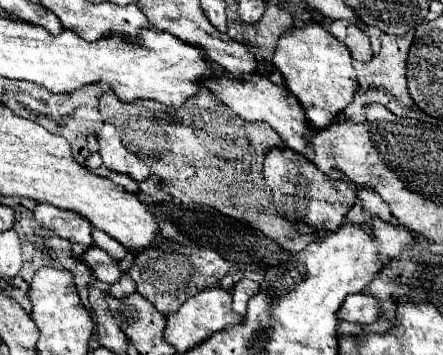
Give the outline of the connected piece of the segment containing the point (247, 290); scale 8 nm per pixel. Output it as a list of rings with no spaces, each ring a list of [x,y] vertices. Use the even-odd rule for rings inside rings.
[[[242,279],[240,283],[236,283],[234,287],[234,303],[232,303],[232,309],[238,313],[238,315],[244,315],[246,313],[246,305],[248,305],[248,299],[256,293],[256,283],[250,281],[250,279]]]

